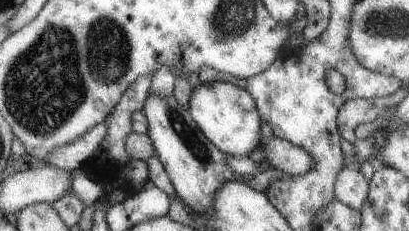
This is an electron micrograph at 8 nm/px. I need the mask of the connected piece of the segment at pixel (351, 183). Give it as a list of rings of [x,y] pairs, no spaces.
[[[343,167],[338,171],[335,179],[335,199],[346,206],[359,210],[369,189],[368,180],[357,168],[353,167]]]

